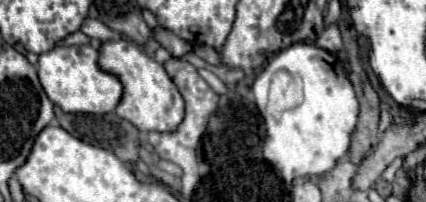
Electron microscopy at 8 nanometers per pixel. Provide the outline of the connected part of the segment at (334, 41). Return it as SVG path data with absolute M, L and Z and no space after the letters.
M331 23L323 29L321 37L315 41L319 47L331 51L331 53L337 53L343 49L343 39L341 39L341 31L339 31L339 25L337 23Z

